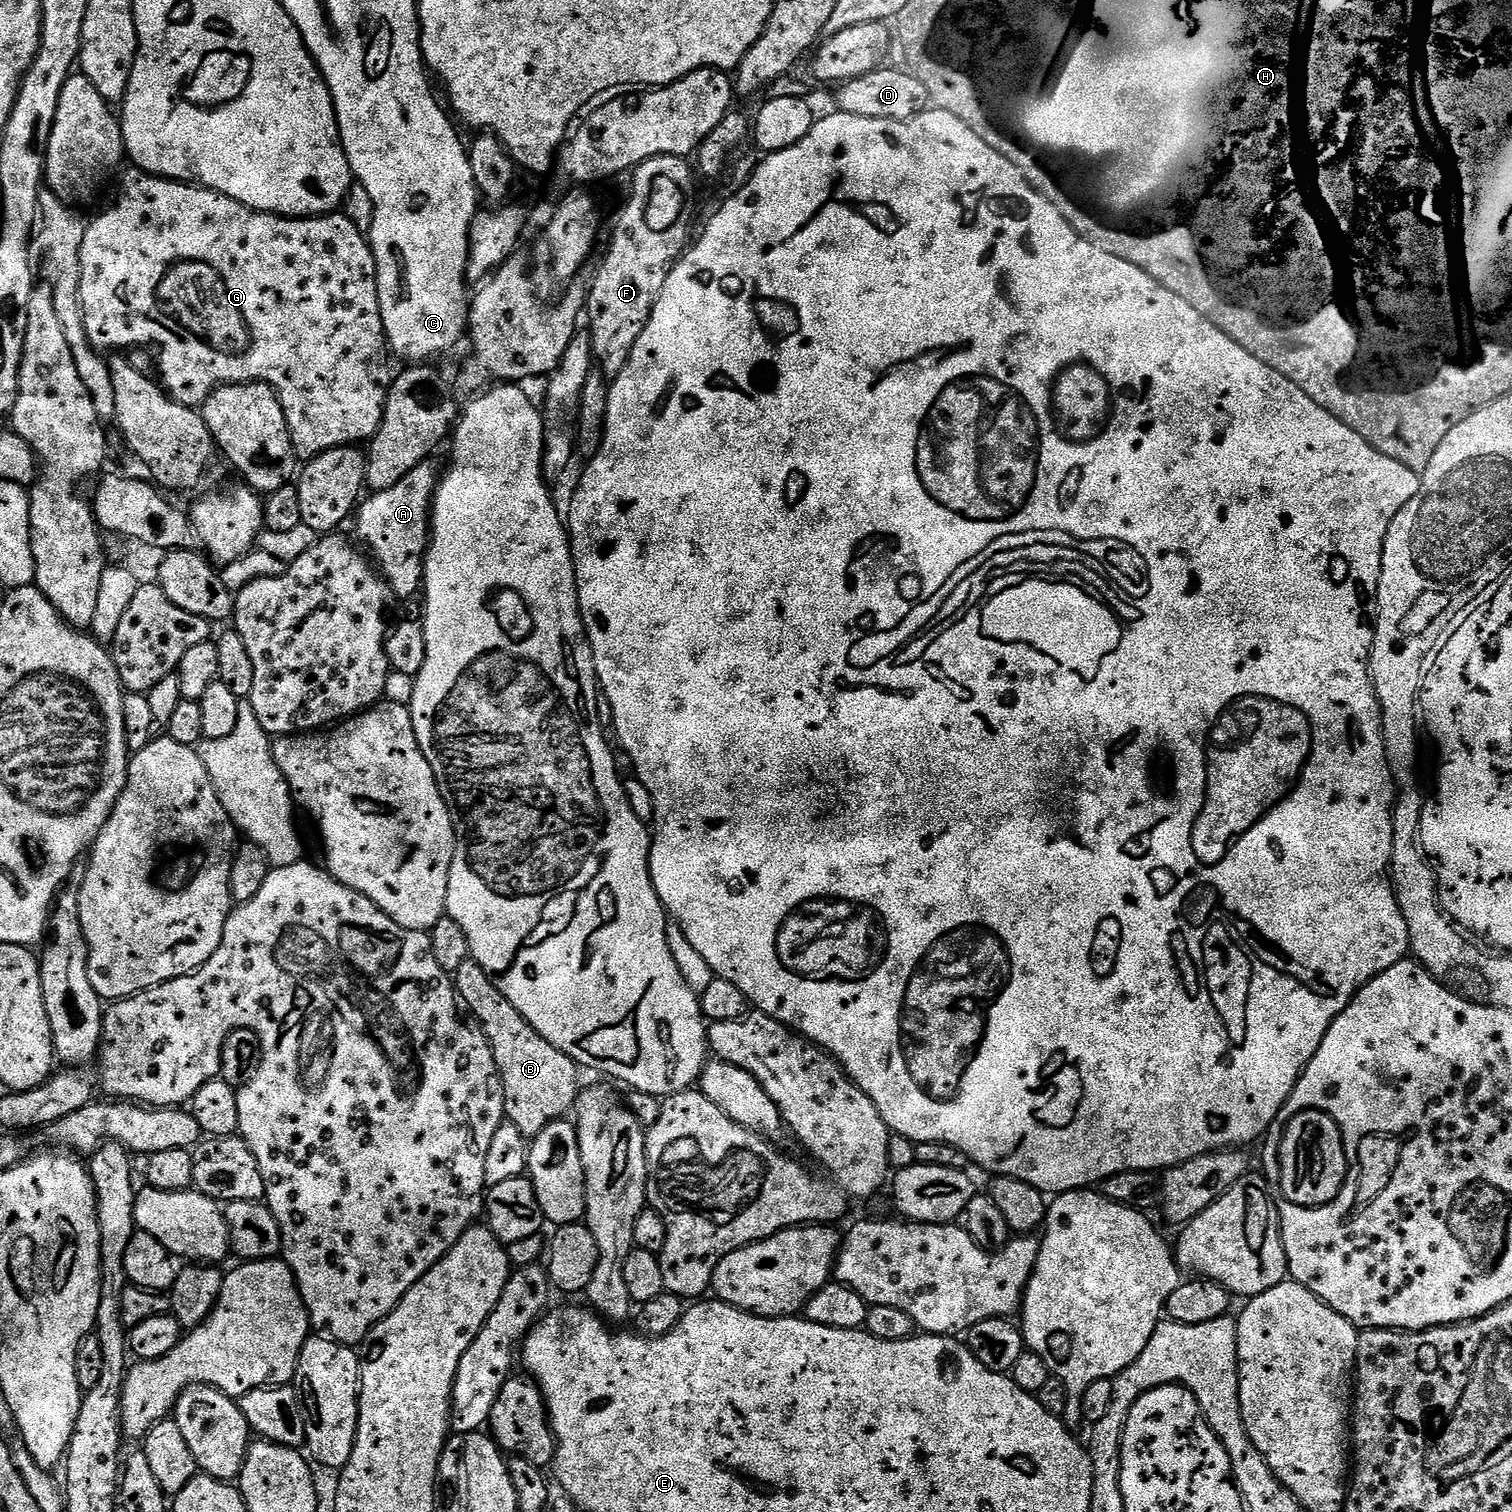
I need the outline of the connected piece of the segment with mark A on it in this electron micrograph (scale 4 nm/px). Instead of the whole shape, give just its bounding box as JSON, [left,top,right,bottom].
[355,462,438,597]

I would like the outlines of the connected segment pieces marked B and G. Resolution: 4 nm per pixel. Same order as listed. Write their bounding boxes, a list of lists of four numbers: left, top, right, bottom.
[[454,958,582,1138],[80,166,394,461]]

